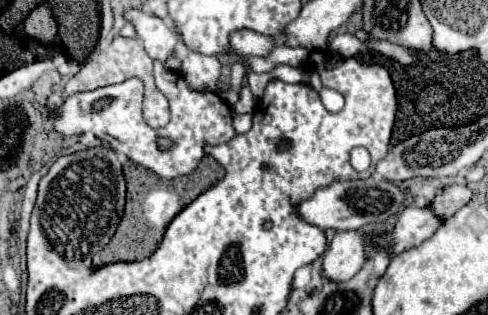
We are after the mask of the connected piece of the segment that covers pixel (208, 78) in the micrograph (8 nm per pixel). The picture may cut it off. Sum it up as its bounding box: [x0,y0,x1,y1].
[181,52,221,92]

